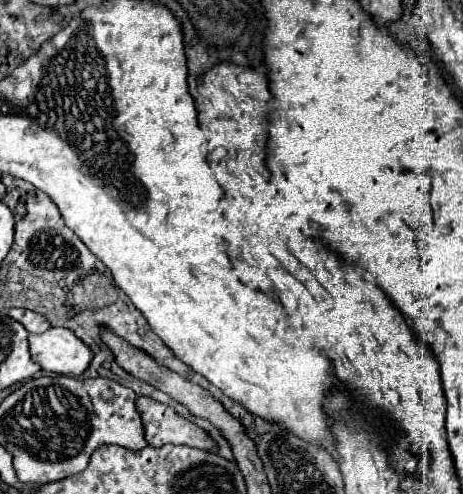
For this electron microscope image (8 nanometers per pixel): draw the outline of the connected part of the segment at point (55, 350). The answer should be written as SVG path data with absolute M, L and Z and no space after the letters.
M49 329L41 335L29 337L31 359L45 371L57 375L81 375L93 355L91 349L69 329Z

